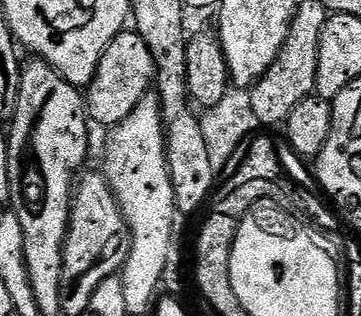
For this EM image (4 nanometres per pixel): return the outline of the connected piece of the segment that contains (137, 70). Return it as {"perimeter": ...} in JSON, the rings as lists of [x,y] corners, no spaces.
{"perimeter":[[[134,31],[117,34],[113,43],[105,47],[101,63],[97,63],[97,75],[93,75],[91,84],[85,89],[90,120],[106,127],[119,125],[135,110],[137,103],[141,103],[143,98],[152,92],[156,77],[155,60],[143,38]]]}

